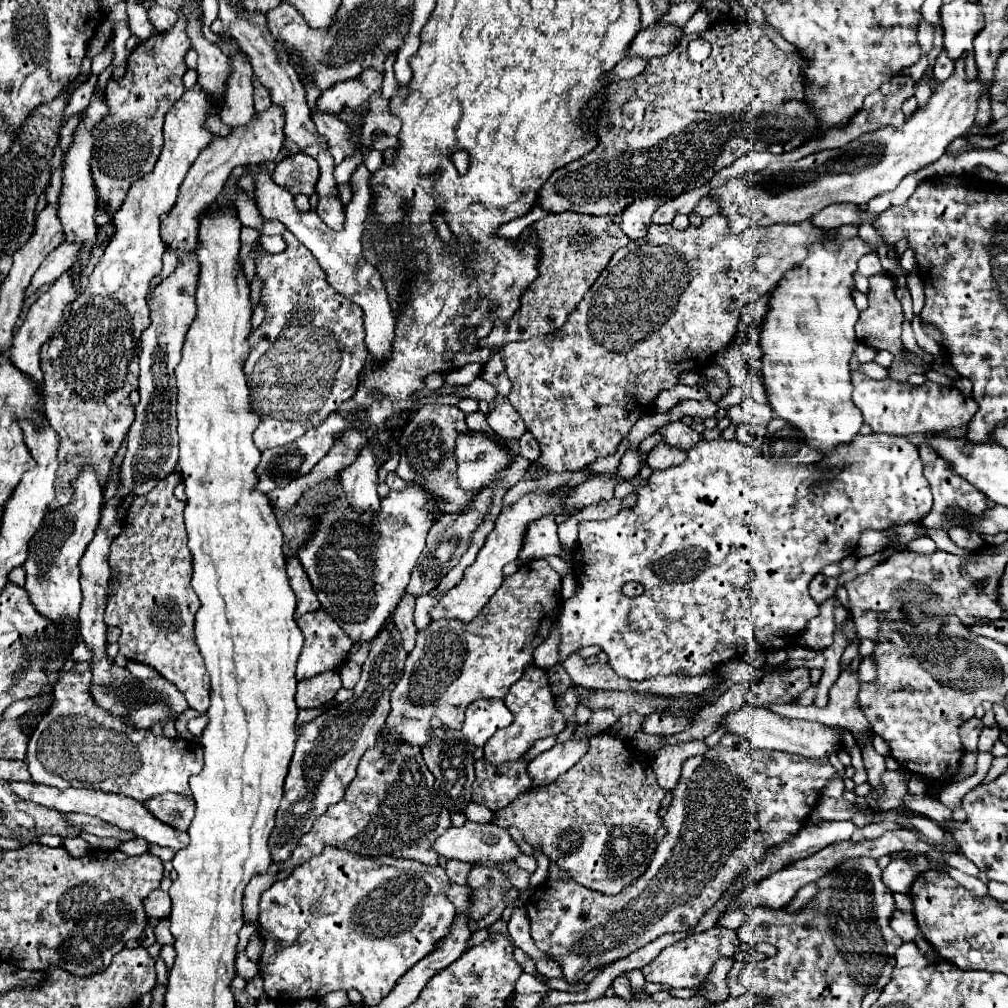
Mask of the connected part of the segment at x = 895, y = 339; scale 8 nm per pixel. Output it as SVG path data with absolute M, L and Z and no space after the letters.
M876 273L874 277L870 277L870 295L868 295L868 303L870 307L860 313L860 319L856 323L856 333L860 337L860 341L872 349L886 349L894 355L894 361L890 365L890 377L898 379L898 381L906 381L910 373L926 373L928 367L922 365L914 365L908 363L904 359L904 345L900 341L900 333L902 333L902 305L896 299L896 281L892 279L892 275L888 273Z

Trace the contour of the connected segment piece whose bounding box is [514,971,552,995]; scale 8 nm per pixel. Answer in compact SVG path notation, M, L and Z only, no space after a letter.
M522 971L522 975L520 975L520 979L516 981L516 993L540 993L540 995L544 995L544 993L548 993L548 991L552 990L548 985L544 985L544 983L540 983L534 975L530 975L530 973L524 973Z

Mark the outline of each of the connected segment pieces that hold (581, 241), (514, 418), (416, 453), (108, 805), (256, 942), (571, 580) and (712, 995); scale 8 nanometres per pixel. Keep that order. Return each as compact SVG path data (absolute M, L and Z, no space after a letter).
M556 213L532 225L538 235L538 245L542 251L540 275L538 279L524 291L520 303L520 311L514 313L510 321L496 323L492 333L480 341L480 347L504 345L510 341L526 341L534 335L546 335L554 329L560 329L570 315L570 311L578 305L584 293L592 287L604 267L610 263L616 249L626 247L630 239L620 231L614 217L594 217L582 213Z
M506 401L500 403L490 415L488 415L488 425L502 437L502 439L520 439L526 431L524 421L520 419L520 415L516 413L516 409Z
M424 405L412 415L410 423L404 427L404 431L398 437L400 465L396 473L406 483L424 483L424 487L428 487L432 495L440 495L440 499L444 499L444 511L440 511L436 519L452 511L464 511L464 507L468 507L468 503L472 503L472 499L476 499L476 495L480 493L480 491L472 491L472 495L468 495L468 491L464 491L450 475L452 467L456 467L456 459L454 459L456 435L460 435L460 431L470 431L464 419L466 415L458 407Z
M10 783L10 787L20 799L28 799L28 801L34 801L38 805L52 807L52 809L58 809L64 813L86 813L86 815L100 817L102 821L112 823L120 829L134 831L138 837L146 839L148 843L154 843L160 847L170 847L172 851L180 851L180 849L188 847L188 833L186 831L176 831L174 827L160 823L156 817L152 817L152 813L146 811L146 807L142 807L142 803L132 801L126 795L108 795L108 793L96 791L96 789L64 789L62 791L62 789L38 785L38 783Z
M254 933L254 935L250 937L248 947L246 947L246 957L248 957L250 961L258 961L258 959L260 959L260 951L262 951L262 939L260 939L258 933Z
M573 573L563 576L562 589L561 589L562 599L568 599L572 597L572 595L574 595L576 584L577 584L577 579L573 575Z
M734 957L730 959L718 959L716 967L712 967L712 971L708 973L708 979L704 979L704 985L698 985L696 995L708 999L710 1005L718 1005L722 1001L728 999L728 985L726 985L726 975L734 965Z

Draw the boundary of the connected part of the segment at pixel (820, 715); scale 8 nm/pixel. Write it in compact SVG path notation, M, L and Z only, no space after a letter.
M846 669L830 689L830 701L826 707L818 709L816 705L800 707L796 703L790 703L790 705L768 705L768 709L792 719L818 721L828 727L840 727L840 729L848 727L856 739L864 739L870 723L858 707L858 691L860 691L860 681L856 673Z

